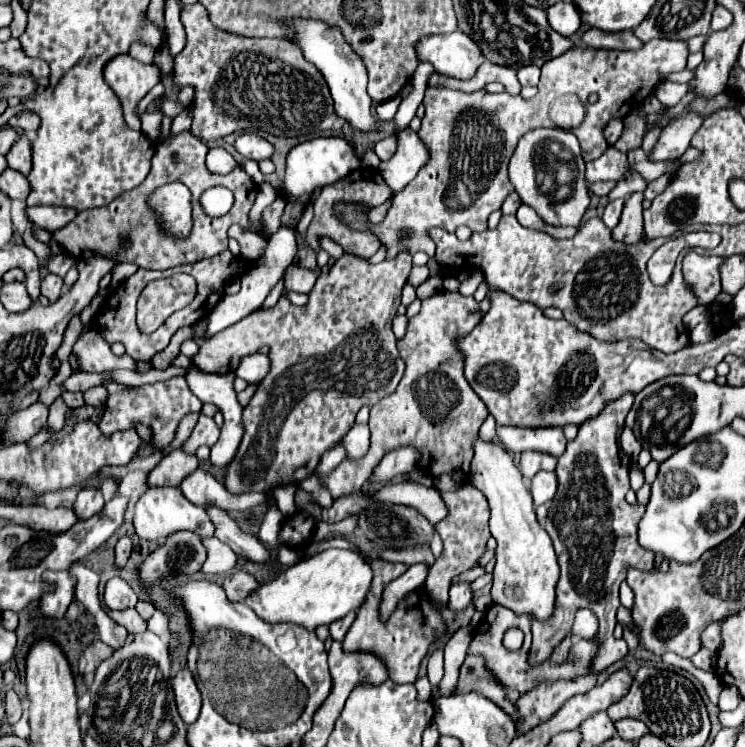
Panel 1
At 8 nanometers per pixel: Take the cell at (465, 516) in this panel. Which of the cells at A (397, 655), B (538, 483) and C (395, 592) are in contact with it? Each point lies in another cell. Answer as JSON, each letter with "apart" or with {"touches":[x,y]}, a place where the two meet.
{"A":{"touches":[427,590]},"B":"apart","C":{"touches":[426,576]}}

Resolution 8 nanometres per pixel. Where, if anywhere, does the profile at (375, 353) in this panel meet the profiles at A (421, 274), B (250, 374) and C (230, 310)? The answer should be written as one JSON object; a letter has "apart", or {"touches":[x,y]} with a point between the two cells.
{"A":{"touches":[409,272]},"B":{"touches":[268,371]},"C":{"touches":[230,325]}}

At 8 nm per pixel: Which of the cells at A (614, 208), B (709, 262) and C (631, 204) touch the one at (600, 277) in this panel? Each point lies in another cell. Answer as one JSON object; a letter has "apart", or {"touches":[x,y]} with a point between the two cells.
{"A":{"touches":[604,223]},"B":{"touches":[685,281]},"C":{"touches":[624,240]}}

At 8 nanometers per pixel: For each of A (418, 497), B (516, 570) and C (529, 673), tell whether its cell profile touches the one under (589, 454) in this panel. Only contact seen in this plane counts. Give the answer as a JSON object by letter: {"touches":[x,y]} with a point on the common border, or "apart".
{"A":"apart","B":{"touches":[558,575]},"C":{"touches":[530,647]}}

